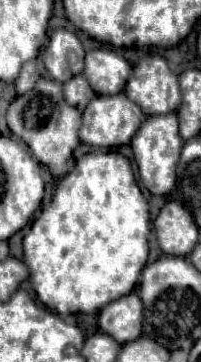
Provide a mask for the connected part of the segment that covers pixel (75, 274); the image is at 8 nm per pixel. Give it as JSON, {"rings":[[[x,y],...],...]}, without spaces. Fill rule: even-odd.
{"rings":[[[89,152],[89,154],[81,156],[75,162],[75,166],[69,170],[69,174],[65,174],[59,180],[59,186],[57,186],[57,190],[53,194],[51,204],[41,210],[41,214],[35,218],[31,230],[23,236],[23,262],[29,268],[29,281],[33,286],[33,290],[35,290],[37,299],[45,304],[47,308],[51,308],[53,312],[57,312],[59,316],[67,316],[67,314],[77,314],[77,312],[83,312],[83,314],[99,312],[103,306],[107,306],[107,302],[115,302],[115,298],[121,298],[123,294],[131,294],[133,288],[137,286],[141,270],[143,270],[143,266],[147,262],[149,230],[151,230],[149,228],[149,204],[143,198],[143,194],[141,194],[141,190],[139,190],[139,186],[135,182],[131,162],[119,152],[97,152],[97,154]]]}

